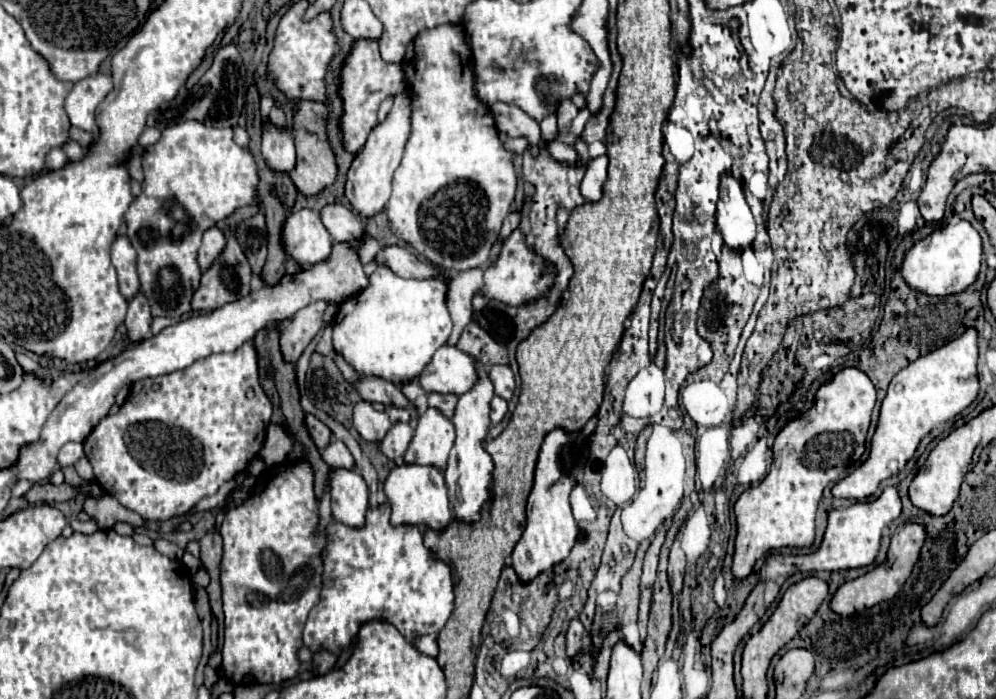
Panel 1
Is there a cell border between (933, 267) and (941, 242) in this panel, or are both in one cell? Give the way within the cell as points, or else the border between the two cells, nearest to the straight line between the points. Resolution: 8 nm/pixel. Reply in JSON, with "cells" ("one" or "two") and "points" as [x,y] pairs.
{"cells":"one","points":[[942,255]]}

